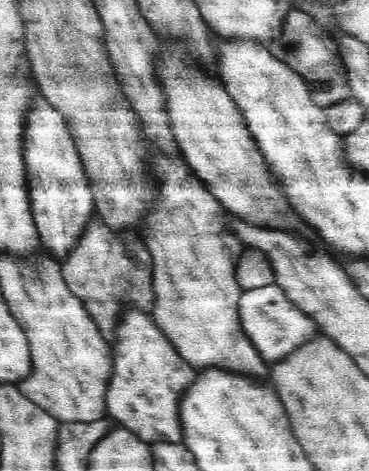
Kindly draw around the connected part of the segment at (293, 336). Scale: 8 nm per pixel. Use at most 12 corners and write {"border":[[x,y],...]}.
{"border":[[275,283],[242,293],[243,331],[270,369],[319,326]]}

